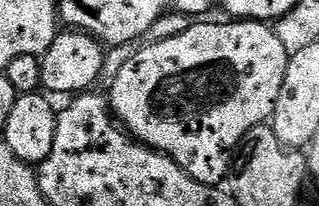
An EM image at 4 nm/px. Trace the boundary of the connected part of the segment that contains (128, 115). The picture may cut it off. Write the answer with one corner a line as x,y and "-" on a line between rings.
243,19
229,22
233,24
205,23
209,22
193,22
189,29
175,35
173,38
167,38
166,41
155,42
154,44
145,44
139,50
137,48
129,57
126,65
123,66
123,70
120,70
118,76
111,80
113,89
107,92
107,99
110,108
113,109
114,117
133,139
149,148
153,148
156,152
164,152
165,155
170,156
191,178
195,178
204,184
217,186
230,175
231,157
238,151
241,141
245,139
248,132
255,126
272,121
273,111
279,102
279,93
283,91
283,78
287,78
290,55
284,49
276,31
268,23

